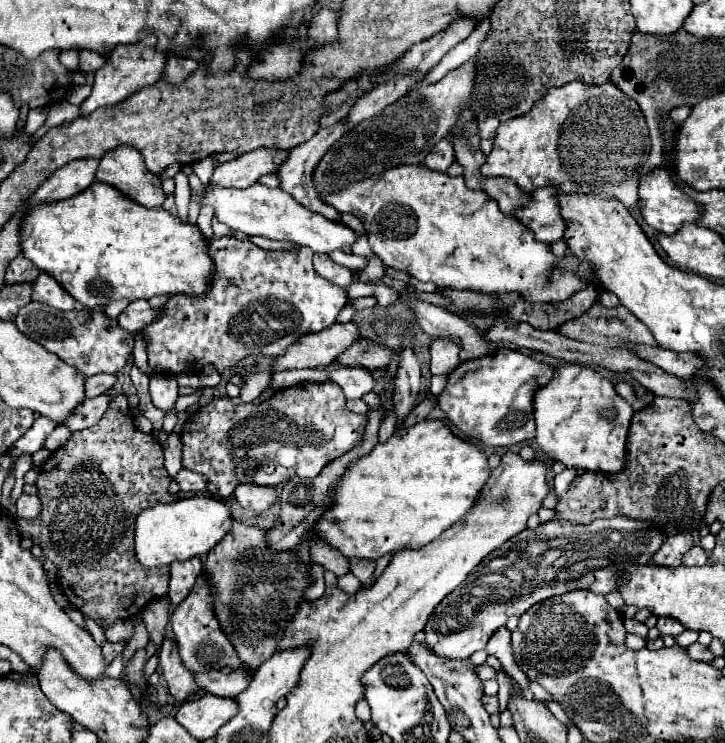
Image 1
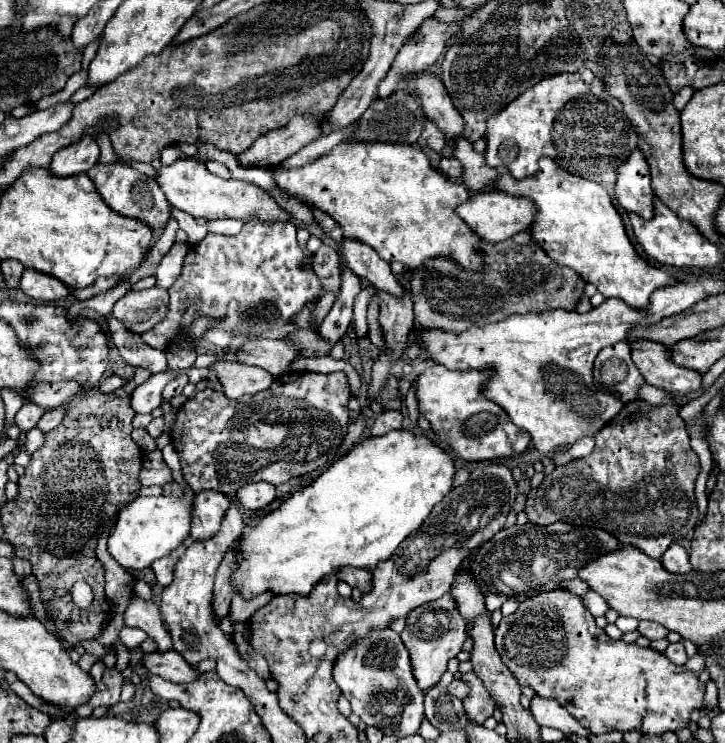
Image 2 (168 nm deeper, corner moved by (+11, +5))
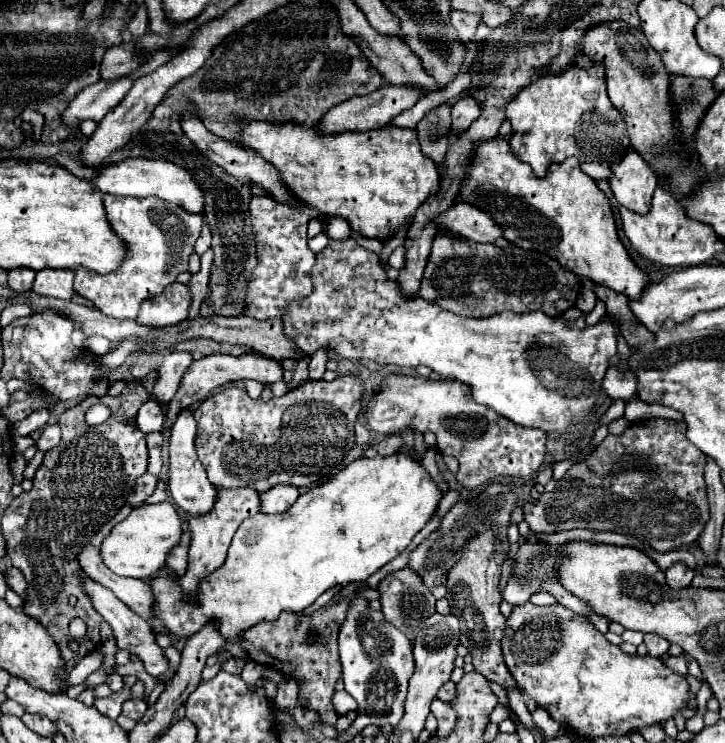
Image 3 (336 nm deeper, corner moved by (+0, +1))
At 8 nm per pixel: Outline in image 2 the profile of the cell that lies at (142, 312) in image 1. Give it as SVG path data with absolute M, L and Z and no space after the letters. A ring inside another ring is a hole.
M154 286L148 290L130 290L116 304L112 314L132 332L144 334L164 320L168 312L168 290Z

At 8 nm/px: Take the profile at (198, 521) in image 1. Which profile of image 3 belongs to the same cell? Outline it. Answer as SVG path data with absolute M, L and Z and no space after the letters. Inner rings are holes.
M143 504L139 508L133 508L131 514L111 530L111 534L103 540L101 556L107 568L111 568L111 572L119 576L145 580L163 568L169 552L179 544L181 534L183 520L179 518L173 504Z

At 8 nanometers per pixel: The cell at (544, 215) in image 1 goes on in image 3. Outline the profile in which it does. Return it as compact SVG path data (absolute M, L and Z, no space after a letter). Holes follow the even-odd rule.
M457 202L445 214L437 216L435 222L441 230L451 230L451 234L457 238L475 242L495 242L499 236L503 236L503 230L499 230L499 224L487 212L467 202Z

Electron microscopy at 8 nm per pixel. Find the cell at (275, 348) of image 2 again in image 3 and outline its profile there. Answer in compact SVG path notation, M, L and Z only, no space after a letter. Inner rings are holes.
M251 352L251 354L241 354L241 356L231 356L231 354L213 354L213 356L207 356L203 360L195 360L189 370L185 372L185 376L181 378L181 386L175 394L175 398L171 400L173 402L173 408L183 408L183 406L193 406L201 400L205 400L215 388L223 386L223 384L229 384L229 382L237 382L237 380L245 380L245 378L251 378L251 380L259 380L259 382L277 382L283 378L283 366L279 360L275 358L269 358L269 356L263 356L263 354L257 354L257 352Z

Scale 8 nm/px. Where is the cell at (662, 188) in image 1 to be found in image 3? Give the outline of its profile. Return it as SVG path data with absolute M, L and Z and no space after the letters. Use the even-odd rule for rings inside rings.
M629 150L619 164L611 166L613 178L609 180L617 202L637 214L647 214L651 210L651 198L659 184L657 174L651 166L637 154Z

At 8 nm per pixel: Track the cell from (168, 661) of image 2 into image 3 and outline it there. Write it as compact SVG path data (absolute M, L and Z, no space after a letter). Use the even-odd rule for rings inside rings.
M85 576L85 580L83 580L83 590L91 596L95 610L111 624L119 648L125 648L125 650L129 650L131 654L135 654L137 658L141 658L141 662L145 664L145 670L147 670L151 676L163 676L163 674L169 672L169 668L171 668L171 666L169 666L169 660L167 660L167 656L163 654L163 650L159 648L159 644L155 642L155 634L153 634L151 626L149 626L143 618L139 618L135 612L131 612L123 602L119 602L119 598L115 598L115 594L113 594L111 590L99 586L99 584L97 584L95 580L91 580L89 576Z

